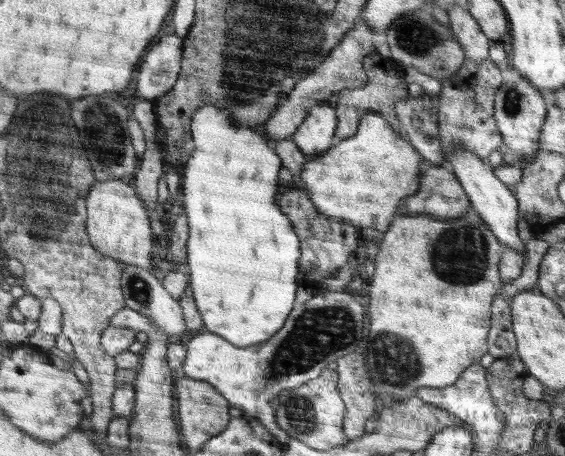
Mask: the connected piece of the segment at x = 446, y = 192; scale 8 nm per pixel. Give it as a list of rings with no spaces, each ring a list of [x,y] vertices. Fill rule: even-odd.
[[[435,165],[429,168],[420,176],[420,182],[421,186],[412,195],[412,198],[404,199],[404,214],[406,216],[426,214],[428,212],[426,200],[428,198],[438,200],[438,196],[442,198],[442,203],[438,202],[438,206],[444,206],[444,208],[436,210],[436,218],[444,216],[444,218],[458,219],[471,210],[470,197],[448,165]],[[443,200],[448,202],[448,206],[443,203]]]

